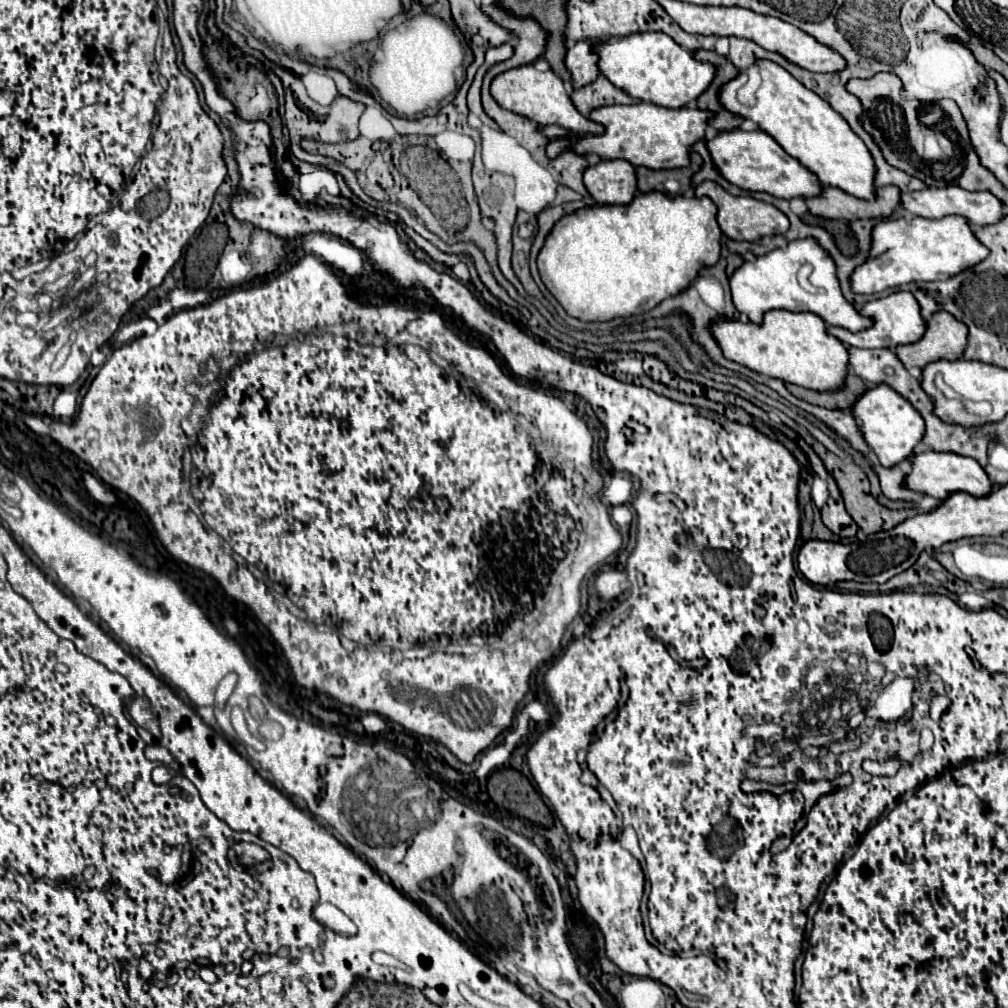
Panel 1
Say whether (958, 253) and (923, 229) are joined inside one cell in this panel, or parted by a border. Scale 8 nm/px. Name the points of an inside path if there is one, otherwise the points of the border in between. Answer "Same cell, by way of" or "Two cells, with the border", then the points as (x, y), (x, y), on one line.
Same cell, by way of (942, 244)

